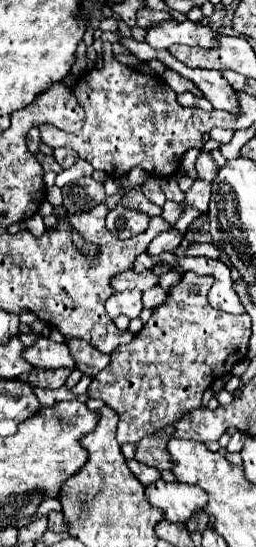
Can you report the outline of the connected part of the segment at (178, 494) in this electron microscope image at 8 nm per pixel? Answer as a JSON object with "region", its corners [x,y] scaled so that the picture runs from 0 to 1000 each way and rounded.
{"region":[[[613,878],[566,892],[566,907],[582,921],[637,932],[660,954],[723,954],[754,936],[801,925],[801,899],[691,878]]]}

